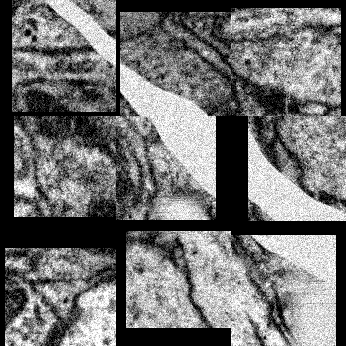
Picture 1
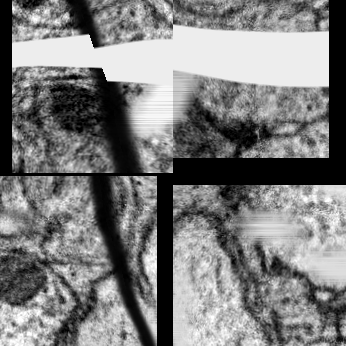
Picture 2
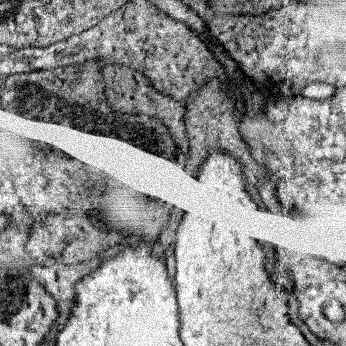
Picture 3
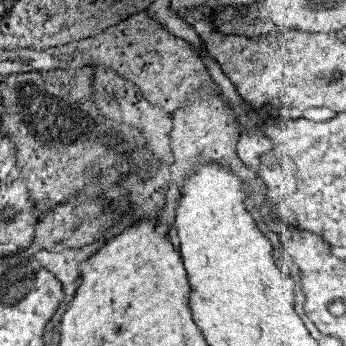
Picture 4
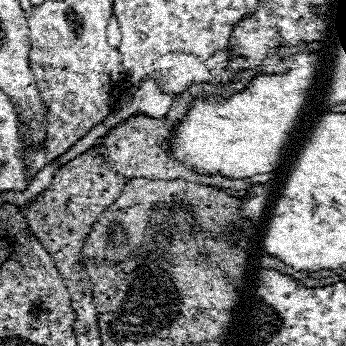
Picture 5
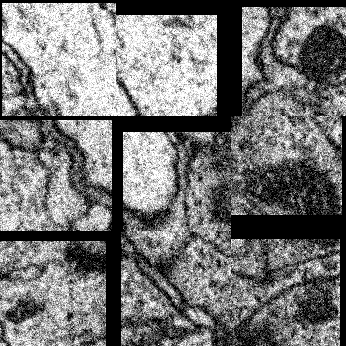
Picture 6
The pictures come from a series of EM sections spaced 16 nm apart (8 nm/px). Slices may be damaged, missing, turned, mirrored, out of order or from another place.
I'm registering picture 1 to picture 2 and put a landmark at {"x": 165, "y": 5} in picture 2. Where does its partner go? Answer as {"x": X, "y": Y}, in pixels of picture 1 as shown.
{"x": 185, "y": 32}

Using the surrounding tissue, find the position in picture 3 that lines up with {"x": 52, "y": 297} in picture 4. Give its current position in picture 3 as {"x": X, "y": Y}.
{"x": 45, "y": 314}

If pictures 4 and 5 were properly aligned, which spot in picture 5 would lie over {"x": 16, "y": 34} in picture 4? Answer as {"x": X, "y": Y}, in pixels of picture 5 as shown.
{"x": 62, "y": 339}

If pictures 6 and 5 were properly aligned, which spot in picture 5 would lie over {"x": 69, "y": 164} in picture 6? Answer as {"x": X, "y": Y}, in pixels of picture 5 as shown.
{"x": 212, "y": 80}

